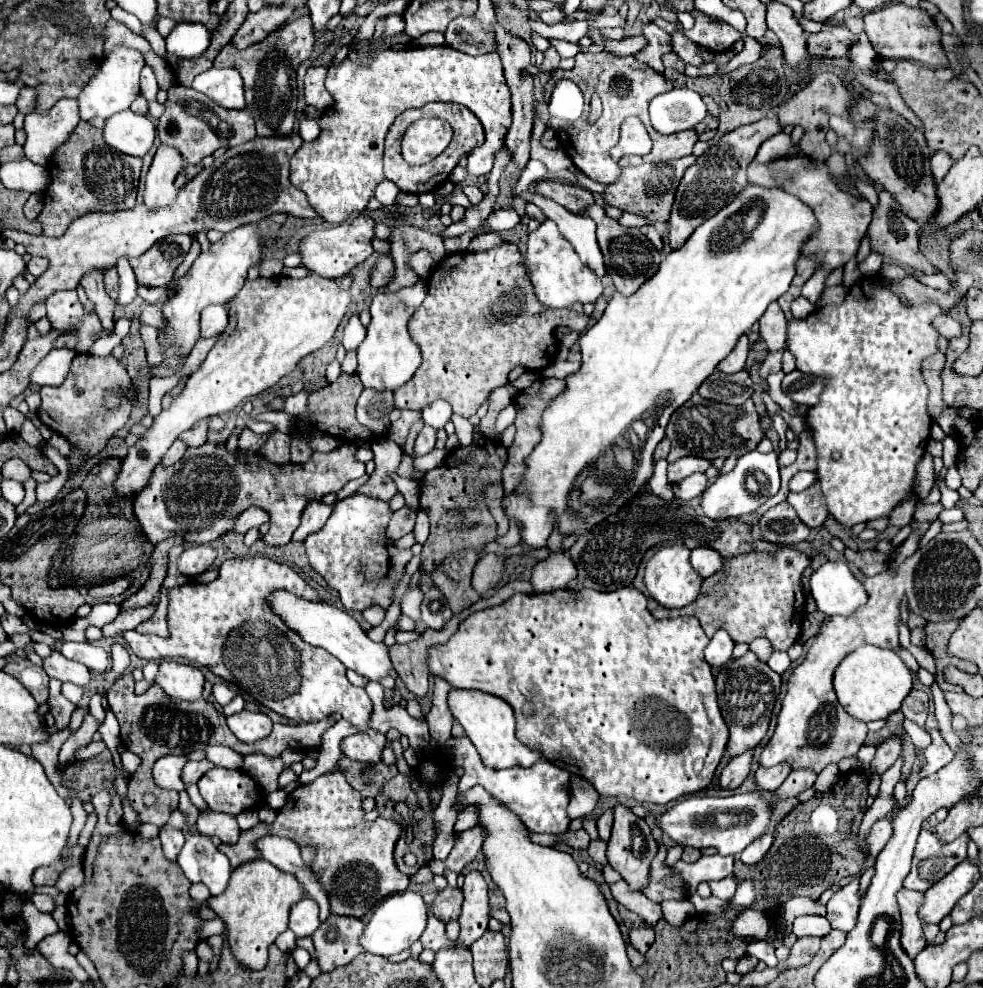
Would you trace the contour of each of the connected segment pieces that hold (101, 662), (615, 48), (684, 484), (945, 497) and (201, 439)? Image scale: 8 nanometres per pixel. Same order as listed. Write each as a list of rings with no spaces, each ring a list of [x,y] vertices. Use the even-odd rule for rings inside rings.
[[[66,642],[62,646],[62,654],[96,672],[106,672],[108,668],[108,652],[92,642]]]
[[[590,28],[586,34],[602,52],[612,54],[612,56],[630,56],[640,52],[646,46],[646,38],[644,36],[630,36],[630,38],[622,38],[622,40],[610,40],[606,38],[598,28]]]
[[[692,474],[686,480],[672,484],[672,492],[680,500],[692,500],[706,490],[706,474]]]
[[[937,475],[935,481],[939,487],[941,493],[940,502],[944,509],[952,509],[956,506],[957,502],[960,500],[960,496],[957,492],[949,489],[940,476]]]
[[[198,420],[190,430],[180,434],[180,440],[184,440],[184,444],[188,448],[198,448],[198,446],[202,446],[206,442],[206,434],[208,434],[206,420]]]

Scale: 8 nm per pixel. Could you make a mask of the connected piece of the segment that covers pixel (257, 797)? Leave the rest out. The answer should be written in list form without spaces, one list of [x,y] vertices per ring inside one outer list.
[[[214,766],[200,778],[198,788],[212,810],[232,816],[258,806],[262,800],[260,786],[244,770]]]

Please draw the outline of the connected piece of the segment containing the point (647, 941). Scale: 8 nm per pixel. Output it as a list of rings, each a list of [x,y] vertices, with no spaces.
[[[632,928],[630,930],[630,944],[640,950],[642,954],[646,954],[648,946],[654,942],[654,930],[652,928]]]

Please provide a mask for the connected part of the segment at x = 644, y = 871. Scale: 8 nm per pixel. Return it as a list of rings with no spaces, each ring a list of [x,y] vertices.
[[[616,804],[612,810],[614,810],[614,826],[608,842],[608,862],[616,872],[622,874],[622,878],[630,884],[630,888],[642,890],[642,886],[648,882],[648,868],[658,850],[658,844],[650,836],[650,826],[646,824],[646,820],[632,814],[632,810],[626,804]]]

